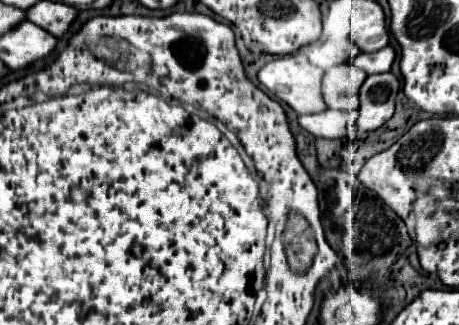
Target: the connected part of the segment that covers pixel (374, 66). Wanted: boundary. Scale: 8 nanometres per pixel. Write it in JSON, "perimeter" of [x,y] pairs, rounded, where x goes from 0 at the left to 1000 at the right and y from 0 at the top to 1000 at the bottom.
{"perimeter":[[[847,138],[821,163],[786,163],[765,194],[813,231],[813,225],[843,225],[856,200],[856,182],[861,182],[861,151]]]}

